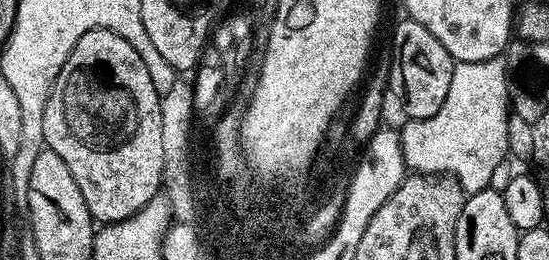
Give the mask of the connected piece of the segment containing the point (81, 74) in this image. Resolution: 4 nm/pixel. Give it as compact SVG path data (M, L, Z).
M91 30L78 39L52 82L46 112L42 112L44 145L70 168L70 176L74 176L74 184L78 184L82 200L86 200L86 208L97 223L126 220L161 191L164 168L160 97L142 56L130 48L130 40L122 40L109 30Z

